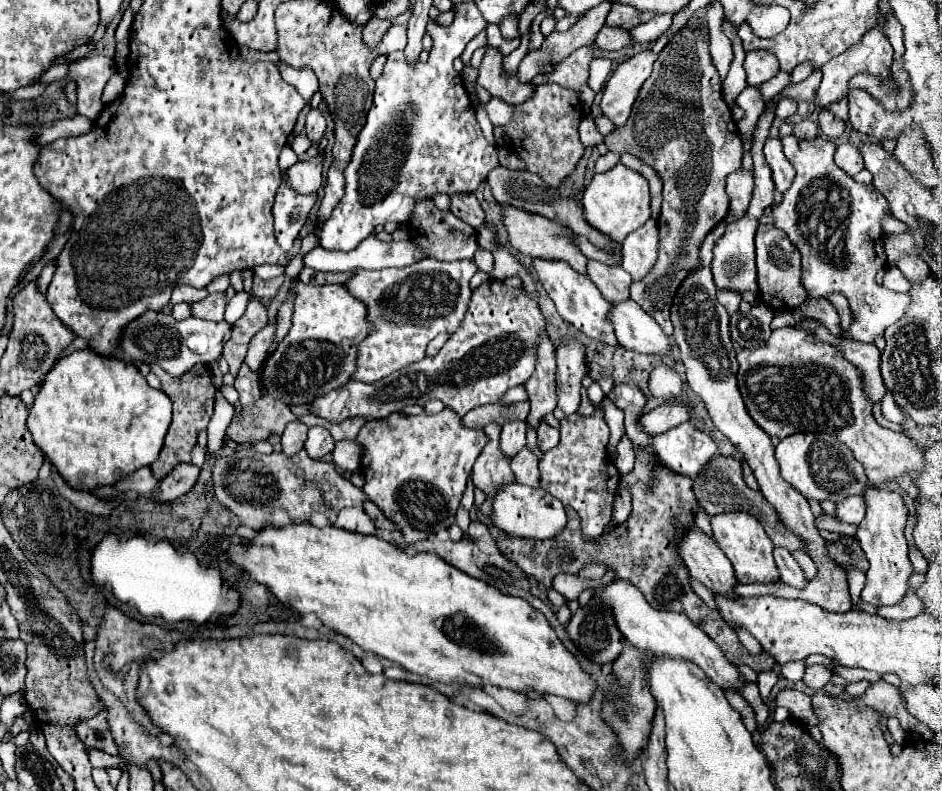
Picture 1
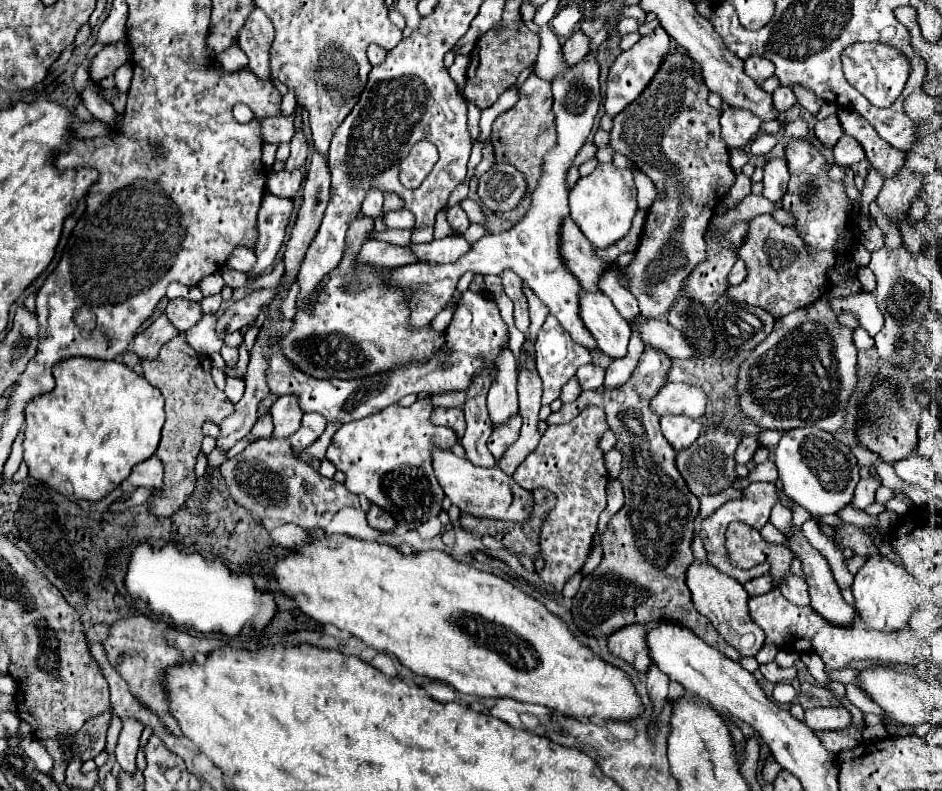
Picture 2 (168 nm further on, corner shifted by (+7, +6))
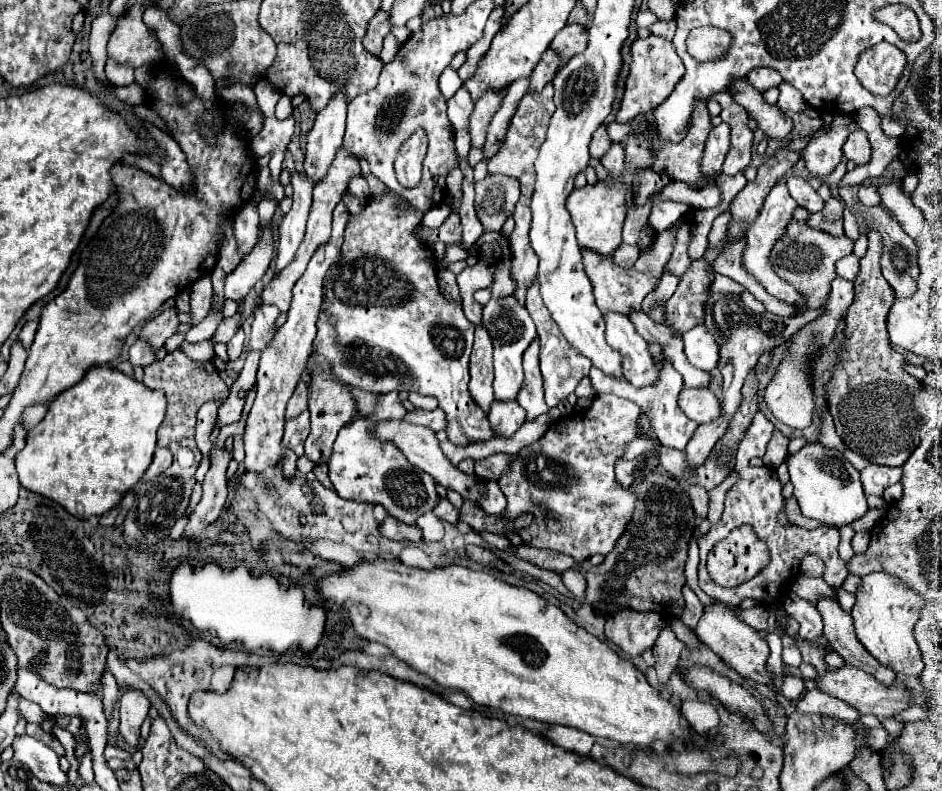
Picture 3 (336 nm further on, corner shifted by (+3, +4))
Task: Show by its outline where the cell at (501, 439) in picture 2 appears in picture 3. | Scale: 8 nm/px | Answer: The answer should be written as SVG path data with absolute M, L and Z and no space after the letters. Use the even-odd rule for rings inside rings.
M493 401L487 417L489 417L489 423L493 423L495 437L507 439L523 425L525 411L515 401Z

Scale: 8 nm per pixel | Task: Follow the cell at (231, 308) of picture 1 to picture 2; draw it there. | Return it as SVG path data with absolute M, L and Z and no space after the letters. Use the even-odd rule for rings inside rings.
M205 315L199 321L197 327L191 327L189 331L185 331L185 339L187 339L187 343L195 351L209 355L209 353L215 353L215 351L221 349L223 339L217 337L217 335L213 335L215 333L215 321L217 321L215 315Z

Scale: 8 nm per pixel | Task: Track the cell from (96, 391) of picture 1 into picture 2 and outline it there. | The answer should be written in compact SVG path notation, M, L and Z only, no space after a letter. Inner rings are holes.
M73 357L73 361L61 361L61 365L57 365L55 377L57 385L53 393L35 397L25 409L27 421L23 461L33 479L43 481L69 501L99 501L121 485L137 463L149 459L157 451L165 421L163 395L133 369L117 361Z

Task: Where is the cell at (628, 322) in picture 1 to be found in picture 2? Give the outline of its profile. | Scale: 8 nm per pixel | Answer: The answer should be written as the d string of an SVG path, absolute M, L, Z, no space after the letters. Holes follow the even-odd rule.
M637 317L631 323L631 327L639 329L641 339L647 345L663 349L673 359L695 359L695 357L699 357L695 347L687 341L687 337L679 329L669 325L667 319L645 321L643 317Z

